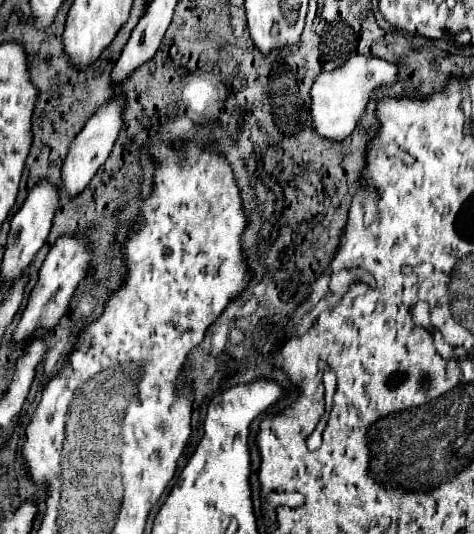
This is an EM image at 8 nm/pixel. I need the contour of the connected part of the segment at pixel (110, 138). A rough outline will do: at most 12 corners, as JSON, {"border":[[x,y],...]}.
{"border":[[122,99],[106,103],[62,161],[68,197],[86,189],[122,129]]}

